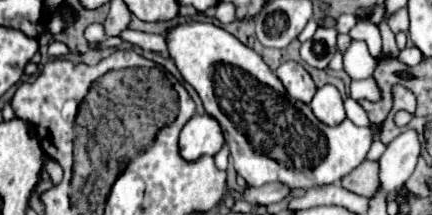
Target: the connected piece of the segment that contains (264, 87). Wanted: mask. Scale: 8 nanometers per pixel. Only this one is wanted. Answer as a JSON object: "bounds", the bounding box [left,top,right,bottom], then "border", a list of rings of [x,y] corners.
{"bounds":[165,21,373,189],"border":[[[187,21],[167,29],[165,41],[183,79],[199,93],[205,111],[221,123],[233,165],[249,185],[283,183],[289,189],[311,189],[337,183],[365,161],[373,143],[371,127],[357,127],[349,119],[337,127],[321,127],[311,107],[291,99],[265,61],[225,29]]]}

